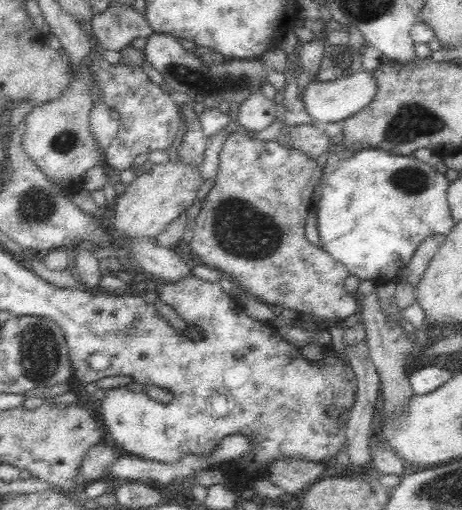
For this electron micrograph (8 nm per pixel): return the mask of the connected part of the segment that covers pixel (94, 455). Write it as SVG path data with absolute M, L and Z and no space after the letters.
M104 442L92 446L83 457L77 482L86 484L105 476L108 473L107 468L117 457L113 449Z

